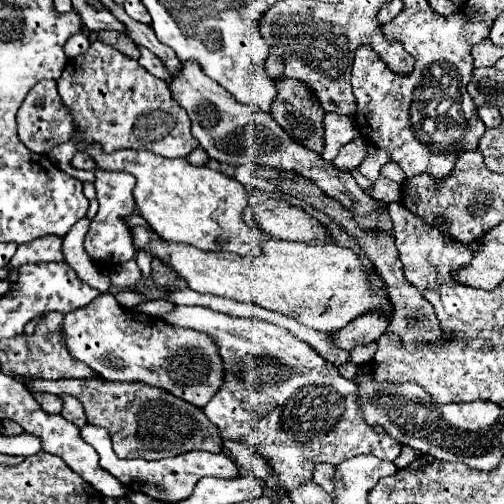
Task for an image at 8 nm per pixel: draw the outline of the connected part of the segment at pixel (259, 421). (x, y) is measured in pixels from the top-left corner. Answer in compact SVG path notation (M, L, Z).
M178 305L172 313L164 317L166 323L192 327L196 331L208 333L218 345L220 355L224 361L224 385L218 395L204 407L208 419L218 425L222 439L240 441L252 447L258 455L262 455L272 475L264 481L272 491L292 491L302 481L312 479L312 465L314 463L332 463L338 465L344 459L356 455L374 455L378 459L394 461L400 453L400 445L386 433L376 433L368 427L360 415L356 405L356 383L344 379L336 365L322 359L310 345L296 339L290 331L280 329L272 323L258 321L258 319L244 319L244 317L230 317L208 307L182 307Z

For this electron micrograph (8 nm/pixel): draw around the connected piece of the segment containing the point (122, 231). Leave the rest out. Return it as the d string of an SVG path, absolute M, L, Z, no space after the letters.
M78 153L74 155L72 165L76 169L86 169L86 171L94 171L96 173L96 199L100 203L100 211L94 217L94 221L90 223L90 229L86 233L86 241L84 241L84 249L86 253L92 257L92 261L112 261L116 265L130 261L136 257L136 249L132 243L132 233L130 229L124 225L124 217L134 213L134 197L132 197L132 189L136 185L136 179L130 173L114 173L114 171L102 171L98 169L92 159L86 153Z

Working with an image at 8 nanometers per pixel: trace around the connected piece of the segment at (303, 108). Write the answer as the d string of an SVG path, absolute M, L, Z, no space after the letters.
M282 77L282 79L276 79L276 87L278 87L278 95L272 103L272 109L270 109L270 115L276 119L276 123L300 145L304 145L306 149L310 151L316 151L316 153L322 153L324 151L324 141L322 141L322 135L324 135L324 109L320 105L318 99L312 97L312 93L308 91L308 87L302 83L302 81L296 81L296 79L288 79L288 77Z

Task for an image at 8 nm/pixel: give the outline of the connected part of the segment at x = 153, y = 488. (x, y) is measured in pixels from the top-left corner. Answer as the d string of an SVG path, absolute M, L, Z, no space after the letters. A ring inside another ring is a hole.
M84 425L80 427L80 437L90 443L96 453L100 455L100 467L104 471L108 471L110 475L114 475L124 487L128 487L130 491L140 491L152 499L160 499L160 501L168 501L168 503L178 503L182 499L188 499L188 495L192 495L192 489L196 487L196 483L202 477L224 477L224 479L232 479L236 477L240 471L236 467L236 463L226 457L224 453L208 453L208 451L188 451L184 455L178 457L170 457L170 459L160 459L160 461L144 461L144 459L118 459L114 449L112 449L112 441L110 435L104 427L96 427L96 425Z

